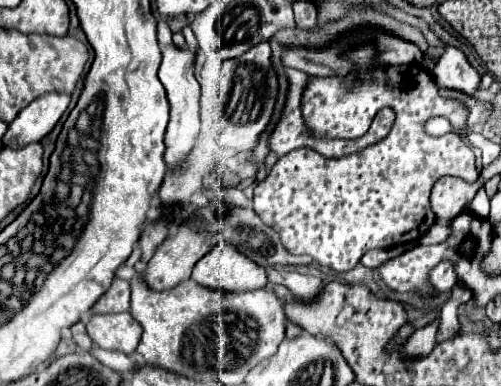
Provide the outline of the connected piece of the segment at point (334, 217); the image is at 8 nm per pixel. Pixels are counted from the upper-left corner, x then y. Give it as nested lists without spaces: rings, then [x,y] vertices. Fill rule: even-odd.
[[[362,43],[360,47],[346,51],[342,57],[352,63],[352,71],[350,71],[348,75],[342,75],[342,77],[340,77],[340,75],[334,75],[334,77],[314,77],[314,75],[310,75],[310,77],[308,77],[308,83],[306,83],[306,89],[304,89],[304,95],[302,95],[302,117],[304,117],[304,121],[306,121],[306,125],[308,125],[308,131],[310,131],[314,137],[318,137],[318,139],[355,139],[366,133],[376,113],[381,110],[382,107],[392,107],[392,109],[396,111],[396,121],[394,121],[394,125],[392,125],[392,131],[390,131],[388,137],[386,137],[384,141],[380,141],[378,145],[366,147],[364,151],[352,153],[352,155],[348,155],[348,157],[344,157],[344,159],[328,159],[328,157],[320,155],[318,151],[314,151],[314,149],[310,149],[310,147],[294,149],[294,151],[290,151],[286,157],[278,159],[276,165],[274,165],[274,169],[270,171],[270,175],[254,189],[254,211],[260,215],[260,219],[262,219],[268,227],[272,227],[272,229],[280,235],[282,245],[284,245],[290,253],[294,253],[294,255],[306,253],[306,255],[310,255],[314,261],[318,261],[320,265],[330,267],[330,269],[334,269],[334,271],[350,271],[350,269],[354,269],[360,262],[360,259],[362,259],[362,255],[364,255],[366,251],[370,251],[370,249],[378,249],[378,247],[389,248],[395,245],[406,244],[416,240],[416,236],[419,238],[426,233],[426,231],[432,227],[432,223],[436,223],[436,217],[434,217],[434,211],[432,211],[432,207],[430,207],[428,197],[430,197],[430,189],[432,189],[432,185],[436,183],[438,177],[442,177],[442,175],[454,175],[454,177],[460,177],[460,179],[468,179],[468,183],[474,183],[474,181],[478,179],[476,163],[474,163],[474,159],[470,159],[470,157],[474,157],[474,153],[472,153],[472,149],[462,141],[462,137],[460,137],[460,133],[458,133],[458,131],[466,129],[466,119],[468,119],[468,107],[464,105],[464,101],[442,97],[442,95],[438,93],[438,85],[436,85],[434,77],[432,77],[430,73],[426,73],[424,69],[420,69],[418,65],[386,65],[386,63],[378,63],[378,49],[376,49],[376,43]],[[434,115],[446,117],[446,119],[452,123],[454,131],[452,131],[452,133],[446,133],[446,135],[442,135],[442,137],[430,137],[430,135],[426,135],[426,133],[424,133],[424,123],[426,123],[430,117],[434,117]]]

